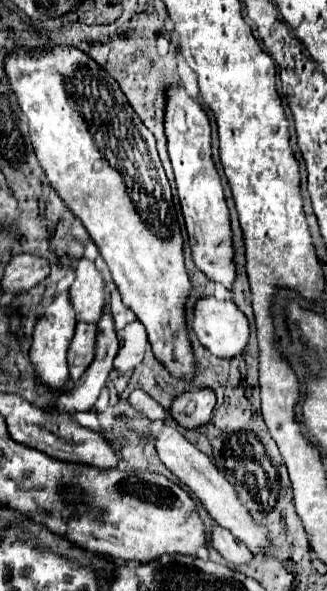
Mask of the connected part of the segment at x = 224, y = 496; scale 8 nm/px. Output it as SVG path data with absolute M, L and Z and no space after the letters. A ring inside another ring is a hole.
M163 426L157 434L155 434L155 448L159 452L159 458L163 460L163 464L203 502L203 506L207 508L207 512L211 514L211 518L215 522L219 522L221 526L229 528L235 538L239 538L241 542L247 544L247 548L251 552L261 552L261 548L269 546L269 538L267 538L267 530L263 526L259 526L257 522L253 522L253 518L249 516L247 508L239 502L235 488L229 484L229 480L215 468L215 464L211 462L209 456L205 456L203 452L199 452L191 442L187 442L175 428Z

